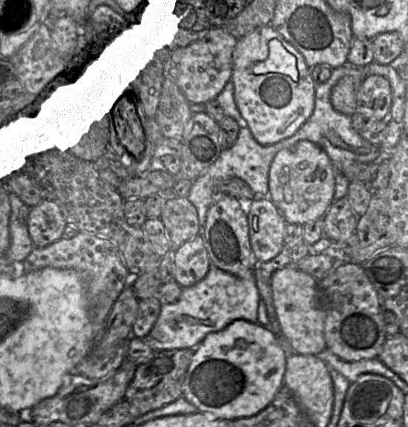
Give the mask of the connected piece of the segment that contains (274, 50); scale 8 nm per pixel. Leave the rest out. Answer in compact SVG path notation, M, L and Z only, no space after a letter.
M276 39L268 43L269 55L262 61L252 66L252 72L256 75L267 73L279 73L288 76L293 81L298 80L298 70L295 57L287 52Z

